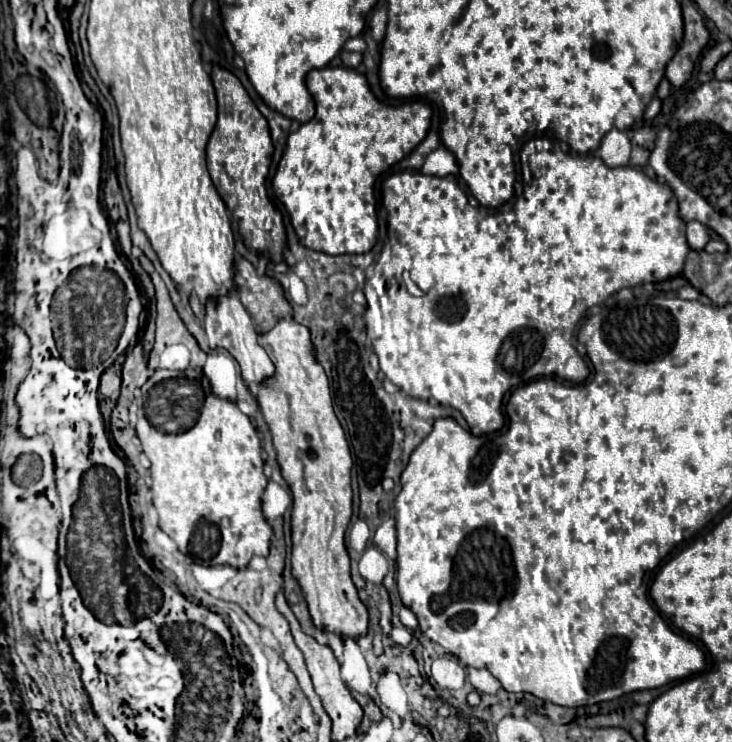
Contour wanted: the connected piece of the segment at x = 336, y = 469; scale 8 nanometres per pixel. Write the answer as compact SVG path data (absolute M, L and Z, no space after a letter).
M295 319L279 321L269 333L259 337L259 343L269 353L271 361L277 367L275 379L267 379L259 385L257 401L263 411L263 417L271 429L273 445L277 449L277 461L283 471L283 479L289 483L293 493L291 508L292 529L292 574L305 595L311 619L317 629L337 633L339 637L349 635L349 639L365 637L369 633L369 613L365 603L359 599L357 589L351 581L351 563L345 545L345 531L351 521L351 451L345 439L345 431L333 411L333 399L329 389L329 379L323 365L315 357L315 345L311 333L305 325L299 325Z

